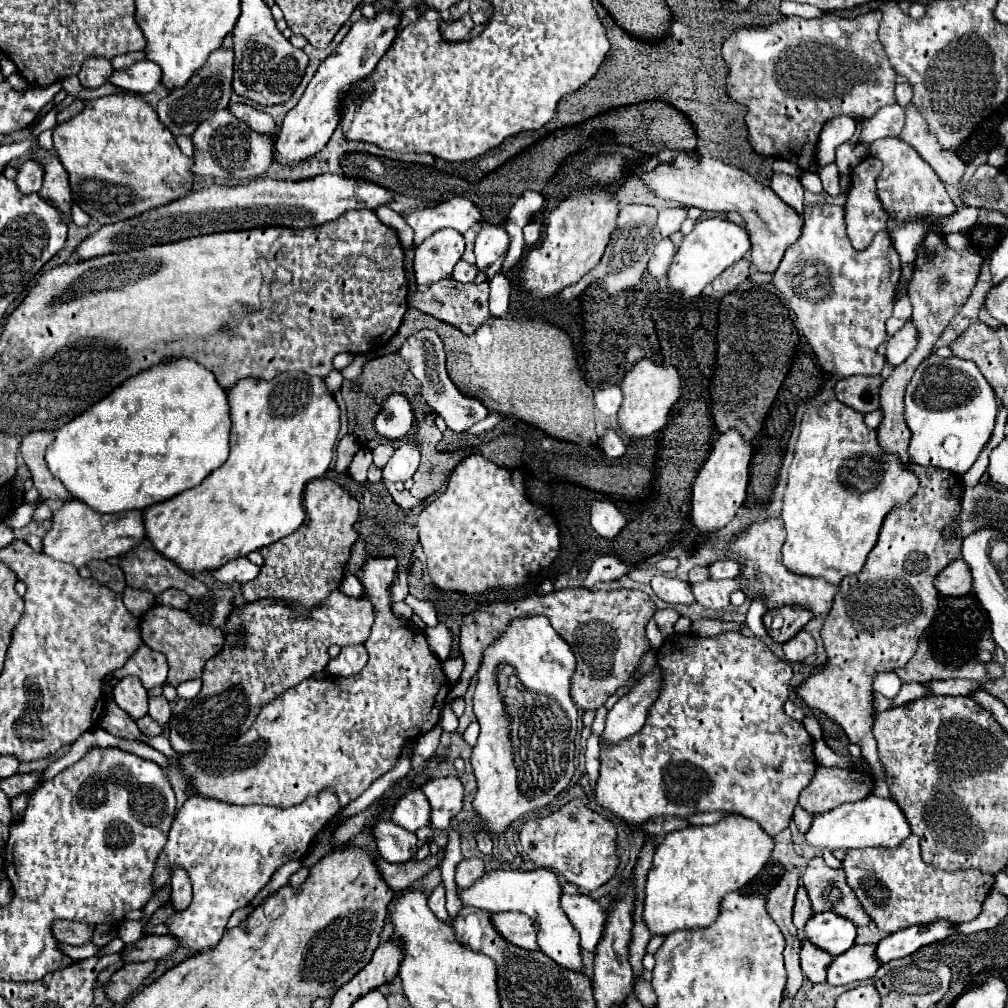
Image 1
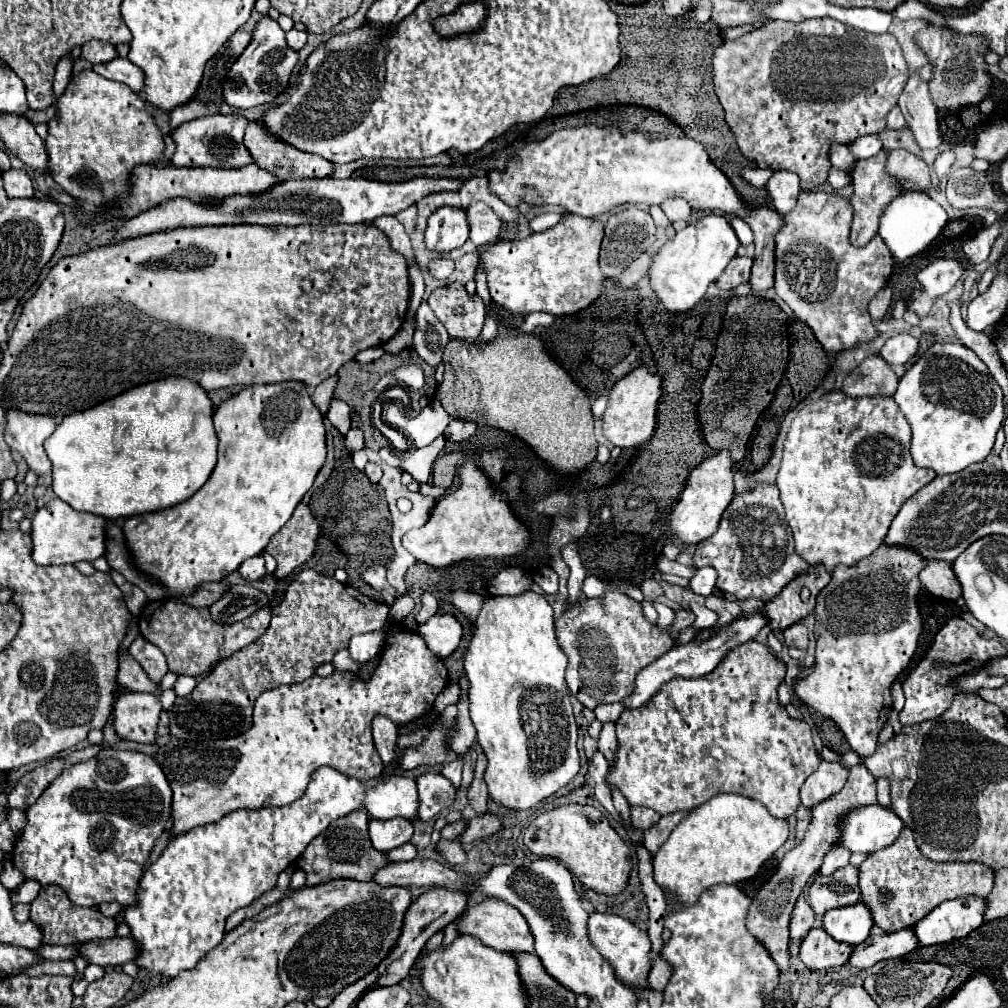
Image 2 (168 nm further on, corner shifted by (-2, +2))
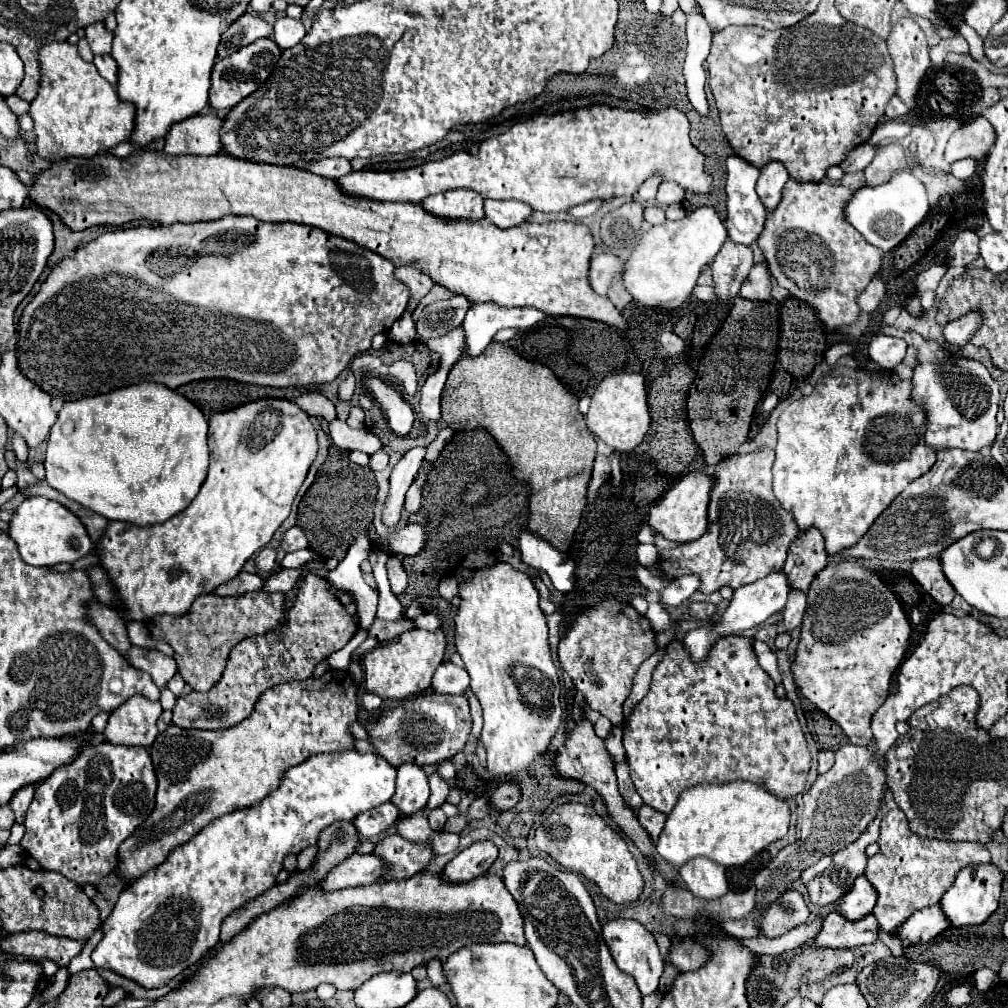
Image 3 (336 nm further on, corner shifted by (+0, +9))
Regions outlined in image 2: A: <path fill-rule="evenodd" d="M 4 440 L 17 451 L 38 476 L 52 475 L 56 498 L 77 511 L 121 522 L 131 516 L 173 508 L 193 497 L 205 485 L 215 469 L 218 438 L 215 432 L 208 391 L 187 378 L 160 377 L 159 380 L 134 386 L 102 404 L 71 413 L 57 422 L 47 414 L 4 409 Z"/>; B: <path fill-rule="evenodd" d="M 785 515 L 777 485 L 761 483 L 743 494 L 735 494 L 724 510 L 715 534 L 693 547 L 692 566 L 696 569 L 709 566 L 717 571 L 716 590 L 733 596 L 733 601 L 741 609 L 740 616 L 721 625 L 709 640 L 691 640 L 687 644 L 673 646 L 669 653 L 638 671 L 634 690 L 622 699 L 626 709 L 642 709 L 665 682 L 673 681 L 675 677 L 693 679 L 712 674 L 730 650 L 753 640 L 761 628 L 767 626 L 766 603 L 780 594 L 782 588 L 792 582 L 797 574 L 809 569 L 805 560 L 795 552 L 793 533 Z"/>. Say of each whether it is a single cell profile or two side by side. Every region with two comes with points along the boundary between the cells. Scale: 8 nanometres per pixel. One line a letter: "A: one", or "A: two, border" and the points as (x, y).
A: two, border (58, 422), (43, 443), (44, 451), (51, 464), (52, 474)
B: two, border (733, 596), (735, 595), (741, 599), (746, 597), (758, 598), (766, 602)

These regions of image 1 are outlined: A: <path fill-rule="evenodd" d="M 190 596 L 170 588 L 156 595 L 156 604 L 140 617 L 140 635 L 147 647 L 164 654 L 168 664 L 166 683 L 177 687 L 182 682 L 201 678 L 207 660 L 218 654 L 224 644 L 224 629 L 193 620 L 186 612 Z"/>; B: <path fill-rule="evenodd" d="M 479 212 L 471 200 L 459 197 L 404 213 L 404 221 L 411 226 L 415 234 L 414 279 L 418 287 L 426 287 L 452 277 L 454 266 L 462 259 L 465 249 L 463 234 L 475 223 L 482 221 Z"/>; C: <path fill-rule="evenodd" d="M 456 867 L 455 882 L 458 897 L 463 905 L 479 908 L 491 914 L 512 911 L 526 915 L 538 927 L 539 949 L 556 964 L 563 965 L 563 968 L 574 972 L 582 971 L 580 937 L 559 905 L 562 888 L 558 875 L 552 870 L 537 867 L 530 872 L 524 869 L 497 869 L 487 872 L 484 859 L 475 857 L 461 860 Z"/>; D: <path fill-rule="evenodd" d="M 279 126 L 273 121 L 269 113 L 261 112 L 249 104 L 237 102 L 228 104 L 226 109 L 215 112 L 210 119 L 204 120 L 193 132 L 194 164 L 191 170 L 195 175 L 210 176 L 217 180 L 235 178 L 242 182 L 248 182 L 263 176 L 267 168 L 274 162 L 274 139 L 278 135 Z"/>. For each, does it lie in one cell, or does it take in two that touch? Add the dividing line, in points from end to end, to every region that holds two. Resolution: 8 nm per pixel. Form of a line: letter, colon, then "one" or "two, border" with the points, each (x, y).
A: two, border (156, 603), (171, 605), (185, 609)
B: two, border (462, 235), (451, 227), (444, 227), (429, 235), (416, 247)
C: two, border (486, 871), (468, 887), (458, 889)
D: two, border (225, 109), (242, 120), (252, 130), (264, 134), (272, 134), (275, 137)

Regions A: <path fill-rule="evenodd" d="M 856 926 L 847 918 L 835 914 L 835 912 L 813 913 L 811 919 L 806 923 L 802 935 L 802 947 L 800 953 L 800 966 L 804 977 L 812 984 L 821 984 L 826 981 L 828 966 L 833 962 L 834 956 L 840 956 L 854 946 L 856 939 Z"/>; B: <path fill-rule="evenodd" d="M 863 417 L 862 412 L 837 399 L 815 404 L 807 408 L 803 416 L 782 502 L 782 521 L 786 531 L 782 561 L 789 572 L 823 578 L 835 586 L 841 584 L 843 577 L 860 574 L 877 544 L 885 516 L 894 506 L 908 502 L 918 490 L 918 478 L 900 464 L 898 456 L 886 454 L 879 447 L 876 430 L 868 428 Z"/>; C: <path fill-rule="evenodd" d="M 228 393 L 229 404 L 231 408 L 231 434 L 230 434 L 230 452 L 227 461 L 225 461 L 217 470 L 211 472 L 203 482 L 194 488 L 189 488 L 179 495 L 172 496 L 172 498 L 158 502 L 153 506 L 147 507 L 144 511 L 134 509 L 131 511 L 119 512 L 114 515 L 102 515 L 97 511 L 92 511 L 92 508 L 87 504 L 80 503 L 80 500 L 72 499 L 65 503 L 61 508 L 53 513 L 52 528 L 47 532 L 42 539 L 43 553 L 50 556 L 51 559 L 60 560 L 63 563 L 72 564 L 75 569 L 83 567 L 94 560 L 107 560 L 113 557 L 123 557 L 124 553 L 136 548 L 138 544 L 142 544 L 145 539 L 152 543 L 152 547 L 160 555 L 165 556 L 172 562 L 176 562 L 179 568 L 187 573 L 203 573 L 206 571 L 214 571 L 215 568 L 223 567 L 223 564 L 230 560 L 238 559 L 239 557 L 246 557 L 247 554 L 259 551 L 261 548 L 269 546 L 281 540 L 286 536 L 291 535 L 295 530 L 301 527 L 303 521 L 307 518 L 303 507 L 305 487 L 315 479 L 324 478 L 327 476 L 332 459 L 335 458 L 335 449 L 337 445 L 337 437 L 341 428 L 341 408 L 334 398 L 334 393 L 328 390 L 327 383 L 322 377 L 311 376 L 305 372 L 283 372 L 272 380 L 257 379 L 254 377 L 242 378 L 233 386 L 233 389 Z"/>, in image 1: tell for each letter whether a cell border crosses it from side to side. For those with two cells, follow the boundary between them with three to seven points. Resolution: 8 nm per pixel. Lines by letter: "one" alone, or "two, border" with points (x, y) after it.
A: two, border (802, 938), (826, 951), (832, 957)
B: one
C: two, border (144, 511), (143, 526), (147, 538)

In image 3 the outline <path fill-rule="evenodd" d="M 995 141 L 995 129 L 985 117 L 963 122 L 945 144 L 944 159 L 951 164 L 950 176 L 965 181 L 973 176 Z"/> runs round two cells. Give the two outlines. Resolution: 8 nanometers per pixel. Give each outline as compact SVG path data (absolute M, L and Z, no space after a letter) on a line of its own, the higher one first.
M979 115L974 120L963 122L946 142L944 159L949 164L973 158L979 164L986 160L987 152L996 141L995 129L988 119Z
M967 158L951 164L950 176L965 180L980 170L980 164L973 158Z

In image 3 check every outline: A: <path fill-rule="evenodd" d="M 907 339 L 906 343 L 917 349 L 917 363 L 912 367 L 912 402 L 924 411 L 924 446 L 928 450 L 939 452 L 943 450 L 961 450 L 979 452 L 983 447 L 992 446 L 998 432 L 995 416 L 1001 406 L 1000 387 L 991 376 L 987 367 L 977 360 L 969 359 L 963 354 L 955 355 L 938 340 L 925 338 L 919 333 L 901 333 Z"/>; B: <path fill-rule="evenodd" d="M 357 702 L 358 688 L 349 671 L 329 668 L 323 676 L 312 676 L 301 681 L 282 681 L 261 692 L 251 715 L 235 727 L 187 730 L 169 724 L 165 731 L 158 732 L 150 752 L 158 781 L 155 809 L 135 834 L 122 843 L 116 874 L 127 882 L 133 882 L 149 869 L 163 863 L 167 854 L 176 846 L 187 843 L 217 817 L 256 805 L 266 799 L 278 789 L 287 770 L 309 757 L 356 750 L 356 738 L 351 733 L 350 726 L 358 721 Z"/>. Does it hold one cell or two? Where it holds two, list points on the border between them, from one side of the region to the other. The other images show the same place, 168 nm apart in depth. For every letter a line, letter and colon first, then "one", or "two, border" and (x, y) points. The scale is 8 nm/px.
A: one
B: one

